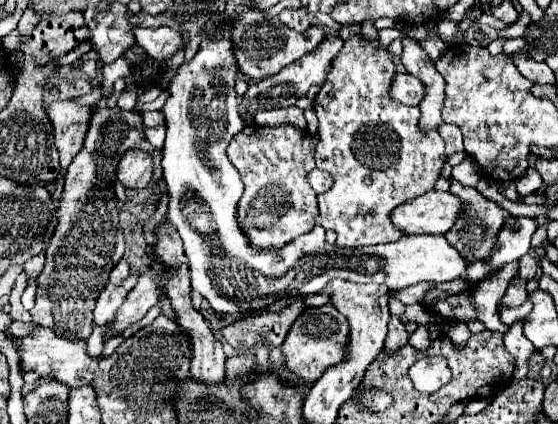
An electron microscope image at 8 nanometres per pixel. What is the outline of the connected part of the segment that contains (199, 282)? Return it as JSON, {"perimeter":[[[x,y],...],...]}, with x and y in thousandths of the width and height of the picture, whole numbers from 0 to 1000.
{"perimeter":[[[414,45],[378,68],[371,64],[364,68],[360,101],[349,134],[321,153],[303,200],[292,210],[303,219],[303,233],[292,248],[299,328],[296,328],[292,370],[289,370],[292,422],[303,446],[303,488],[299,488],[296,517],[317,540],[328,568],[328,587],[342,625],[342,682],[360,691],[385,733],[443,743],[450,729],[468,729],[507,700],[539,700],[539,696],[572,691],[593,658],[604,658],[604,653],[633,667],[686,667],[701,686],[719,686],[754,663],[797,667],[797,663],[819,663],[819,658],[844,667],[844,677],[851,677],[869,649],[894,639],[901,625],[927,616],[934,601],[948,592],[952,554],[962,540],[959,517],[948,517],[948,512],[912,512],[912,521],[905,521],[905,531],[891,550],[891,568],[880,601],[873,601],[869,611],[851,611],[844,620],[815,583],[805,578],[797,554],[737,554],[737,559],[722,554],[719,564],[690,578],[668,578],[651,587],[608,587],[604,578],[590,578],[582,568],[582,550],[575,531],[565,531],[554,550],[539,554],[539,564],[525,564],[525,573],[514,573],[504,592],[471,592],[471,597],[453,592],[439,554],[432,554],[432,540],[425,535],[425,521],[421,521],[421,488],[425,488],[425,469],[432,469],[435,460],[435,432],[428,422],[428,408],[421,403],[421,394],[403,366],[410,333],[439,300],[435,281],[425,267],[421,191],[428,172],[432,167],[418,120],[418,45]]]}

